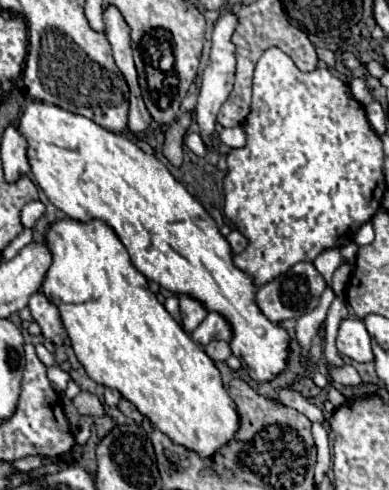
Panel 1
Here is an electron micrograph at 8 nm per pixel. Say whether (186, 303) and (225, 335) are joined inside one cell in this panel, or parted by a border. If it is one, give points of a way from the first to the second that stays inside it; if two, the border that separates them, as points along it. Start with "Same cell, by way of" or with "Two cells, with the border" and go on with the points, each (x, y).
Two cells, with the border (180, 321), (182, 329), (190, 334), (202, 323), (209, 312)

